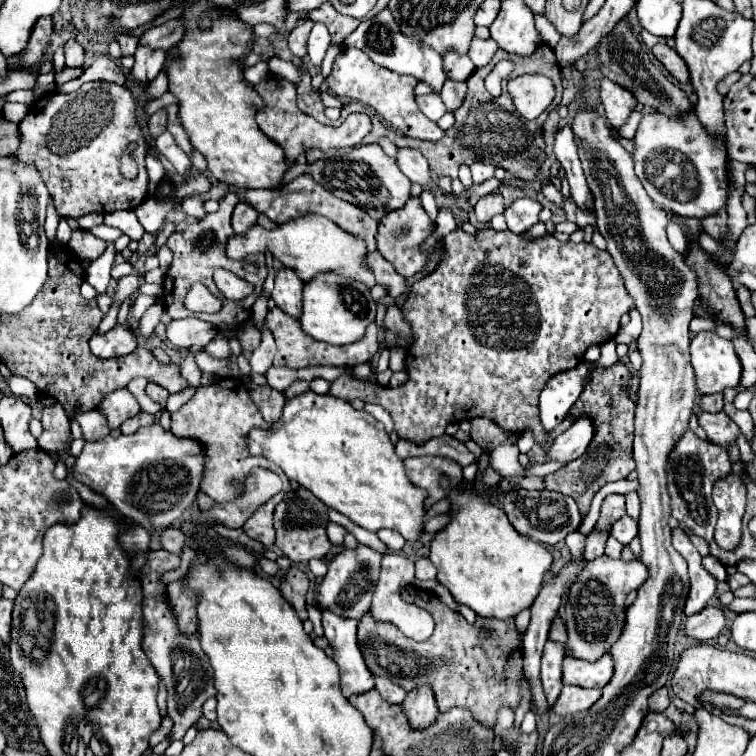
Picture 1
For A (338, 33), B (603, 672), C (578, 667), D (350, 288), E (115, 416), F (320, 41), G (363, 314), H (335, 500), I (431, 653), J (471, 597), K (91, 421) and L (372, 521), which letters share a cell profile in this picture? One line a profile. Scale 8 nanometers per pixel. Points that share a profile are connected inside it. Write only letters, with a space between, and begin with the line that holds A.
A
B C
D G
E
F
H L
I
J
K

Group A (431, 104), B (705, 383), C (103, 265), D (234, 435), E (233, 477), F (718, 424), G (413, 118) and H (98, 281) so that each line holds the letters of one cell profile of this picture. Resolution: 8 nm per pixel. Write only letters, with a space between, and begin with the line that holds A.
A
B
C H
D E
F
G

